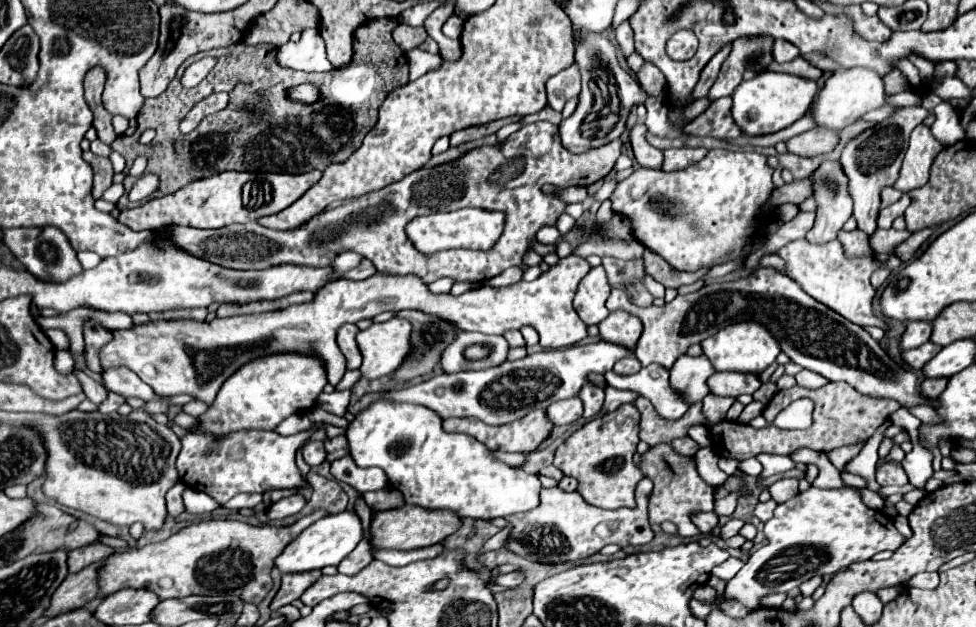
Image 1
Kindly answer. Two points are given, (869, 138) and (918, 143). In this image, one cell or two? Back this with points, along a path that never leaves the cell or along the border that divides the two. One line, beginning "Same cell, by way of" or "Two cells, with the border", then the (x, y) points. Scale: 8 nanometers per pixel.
Two cells, with the border (894, 187), (900, 175), (904, 157), (906, 156), (910, 135), (918, 125), (924, 122)

